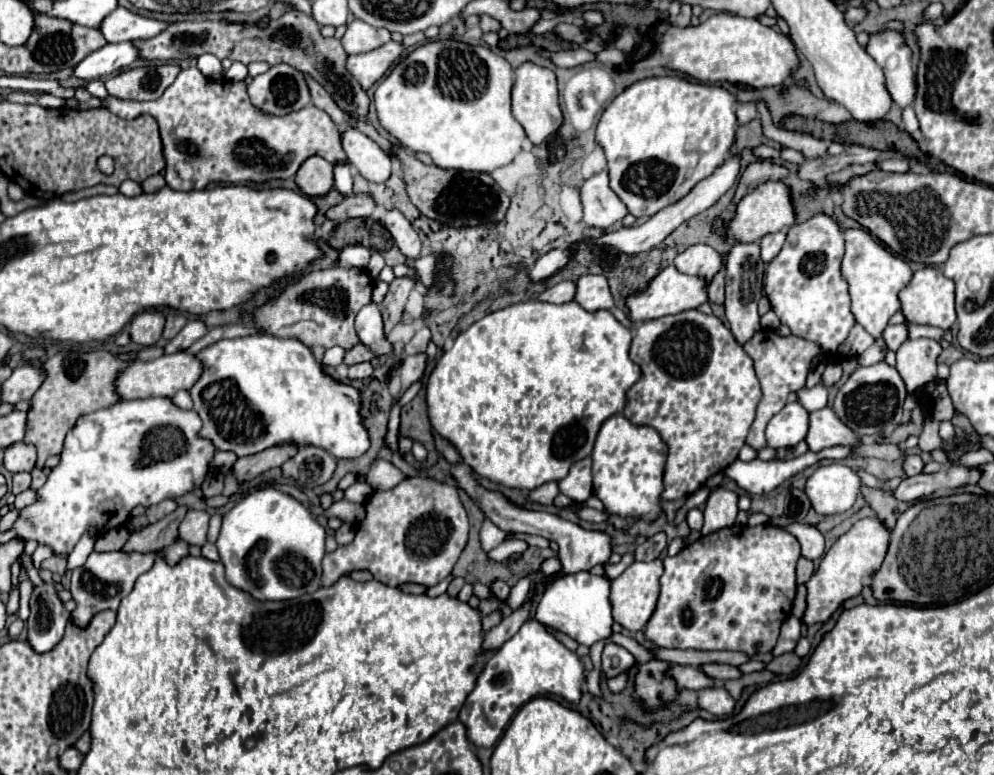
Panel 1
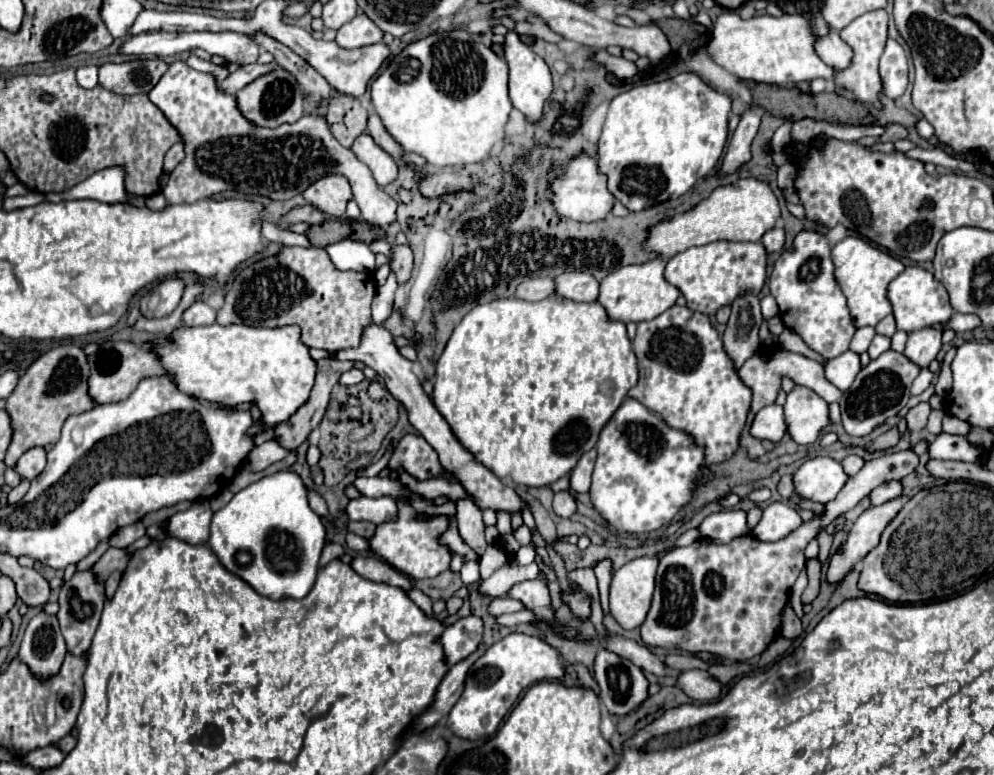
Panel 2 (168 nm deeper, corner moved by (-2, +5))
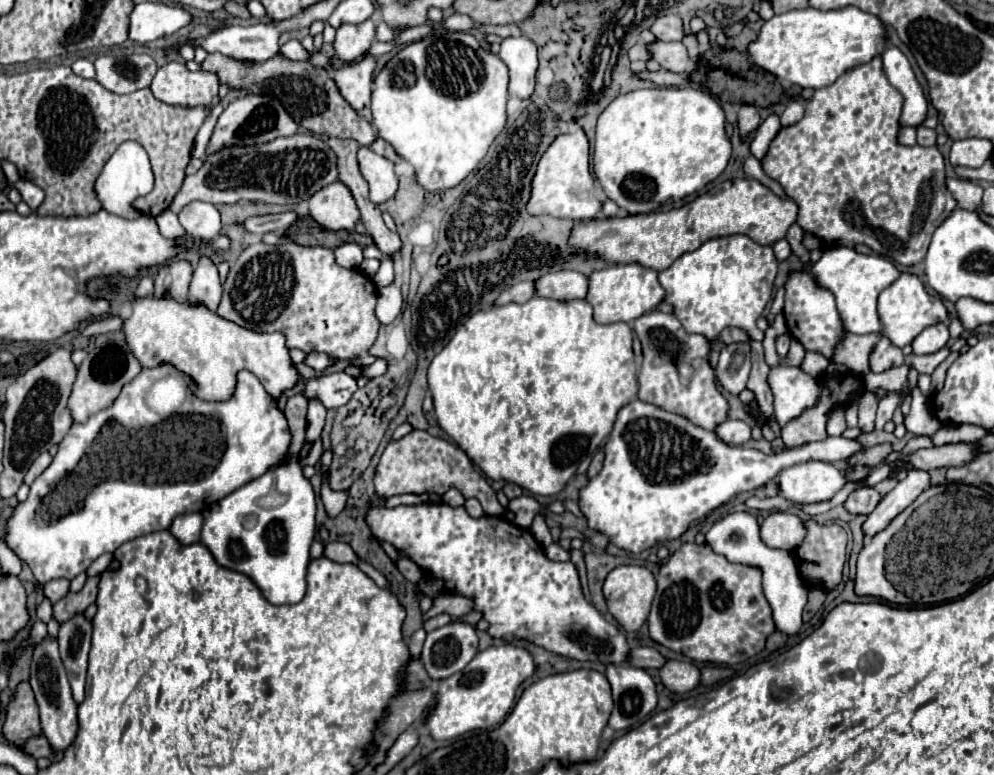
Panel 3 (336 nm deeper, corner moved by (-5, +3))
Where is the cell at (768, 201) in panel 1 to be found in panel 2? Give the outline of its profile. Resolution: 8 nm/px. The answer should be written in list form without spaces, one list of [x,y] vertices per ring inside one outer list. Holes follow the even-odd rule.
[[[740,178],[734,184],[718,186],[708,198],[698,202],[688,212],[666,218],[648,228],[644,250],[658,254],[664,260],[670,260],[674,254],[684,252],[692,246],[710,244],[716,240],[734,240],[734,242],[760,242],[766,230],[774,228],[780,218],[778,198],[766,182],[756,178]]]

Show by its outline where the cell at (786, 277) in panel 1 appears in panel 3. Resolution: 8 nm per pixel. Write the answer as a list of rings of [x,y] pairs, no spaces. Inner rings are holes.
[[[791,270],[785,282],[785,308],[783,308],[789,334],[803,344],[807,352],[815,352],[825,356],[827,360],[833,358],[837,346],[845,338],[845,324],[839,316],[835,306],[835,296],[817,284],[815,276],[809,270]]]

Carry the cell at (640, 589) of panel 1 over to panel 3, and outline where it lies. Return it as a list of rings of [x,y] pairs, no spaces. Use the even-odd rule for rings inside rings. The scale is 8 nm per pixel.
[[[617,566],[609,572],[603,594],[615,620],[627,632],[635,632],[649,616],[655,596],[655,576],[645,566]]]

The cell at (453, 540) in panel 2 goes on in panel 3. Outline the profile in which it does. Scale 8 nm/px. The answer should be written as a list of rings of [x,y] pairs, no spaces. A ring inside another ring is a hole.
[[[443,502],[439,504],[421,504],[421,506],[373,506],[365,514],[365,522],[371,528],[373,536],[393,544],[397,550],[405,552],[421,570],[445,580],[447,592],[473,596],[475,610],[483,612],[483,618],[491,624],[489,634],[505,642],[511,640],[529,640],[535,646],[543,646],[549,652],[555,652],[565,658],[577,660],[599,660],[603,664],[623,664],[629,660],[629,642],[619,628],[609,624],[597,610],[591,606],[581,592],[577,570],[571,562],[553,562],[543,554],[543,548],[533,538],[529,530],[517,528],[515,524],[497,516],[471,518],[463,506],[453,508]]]

